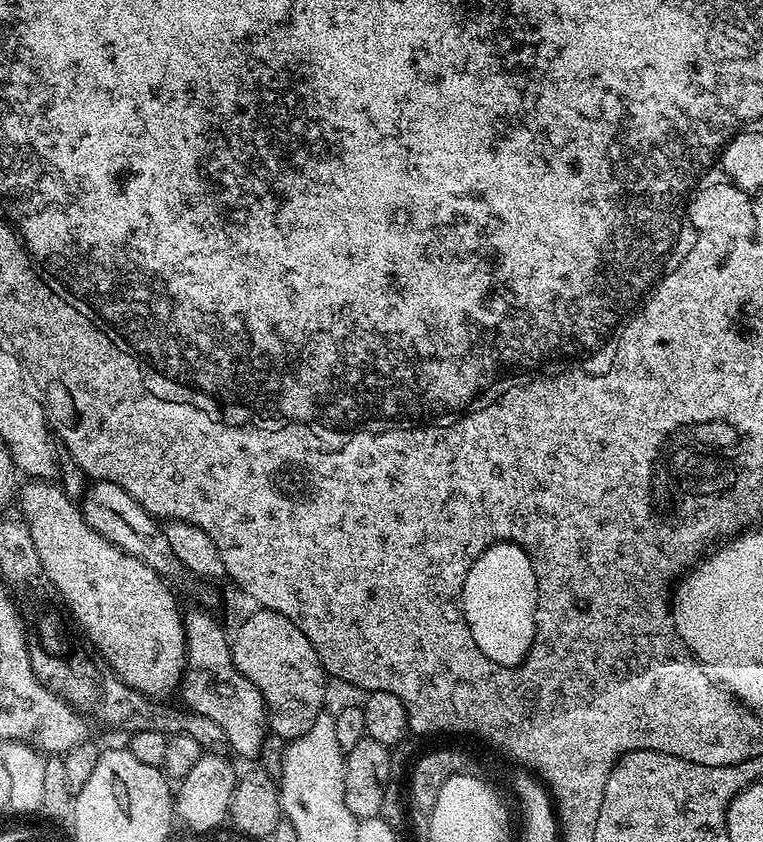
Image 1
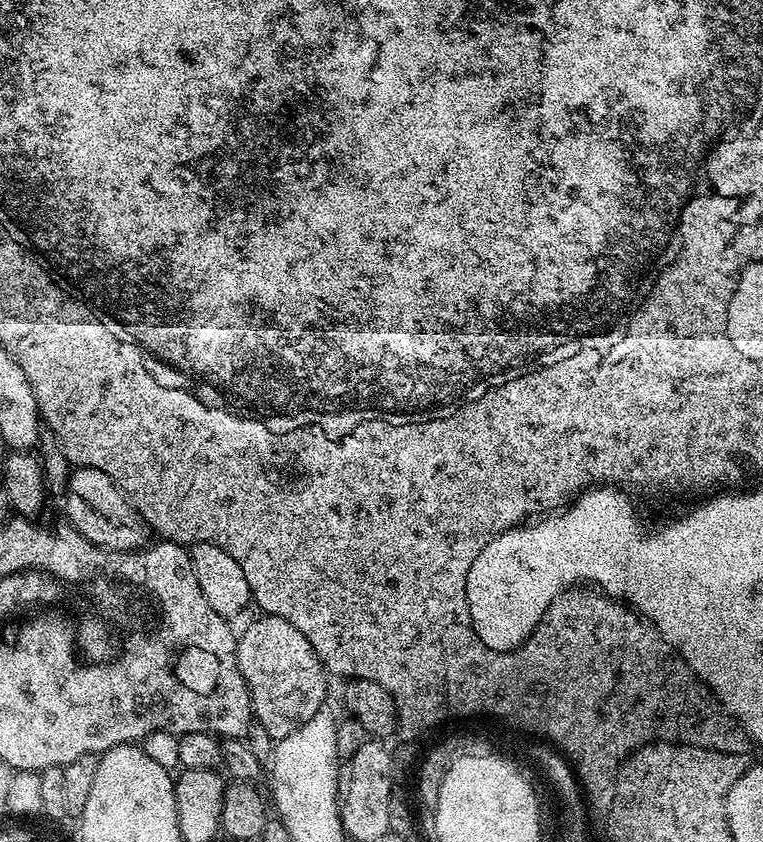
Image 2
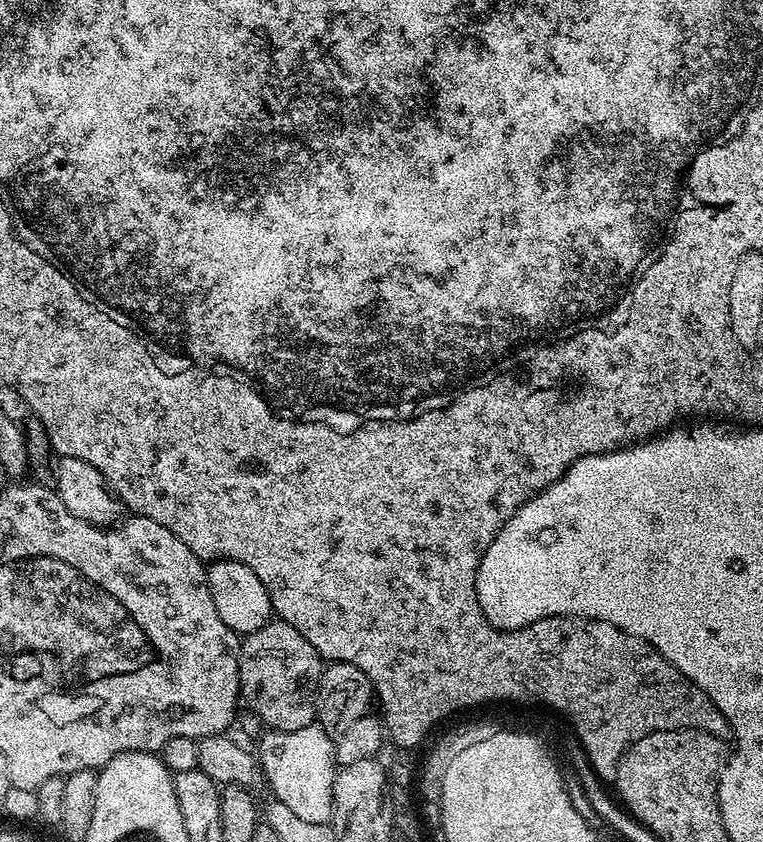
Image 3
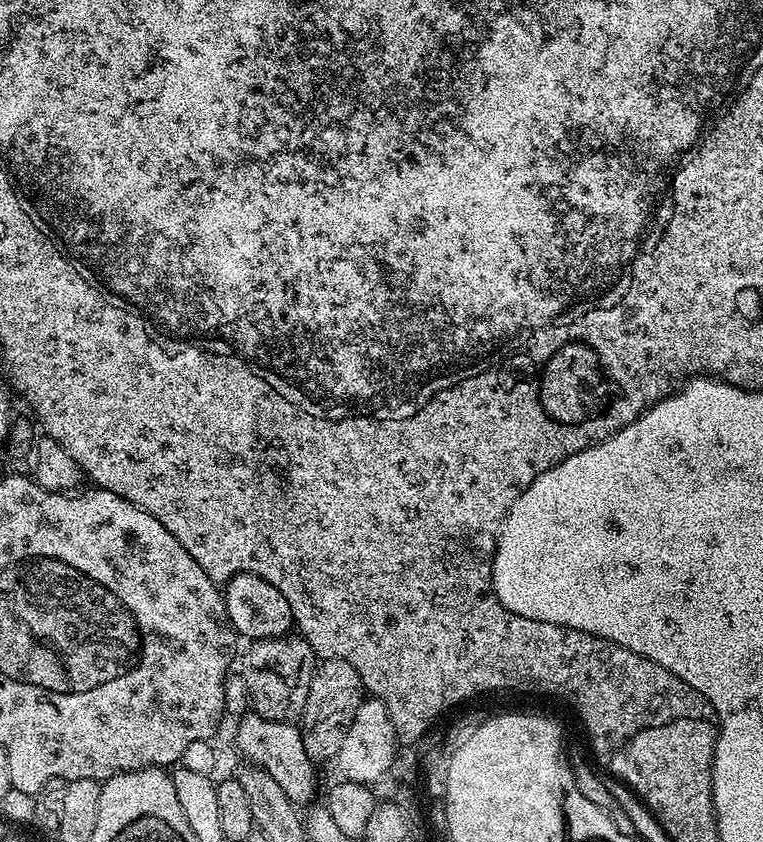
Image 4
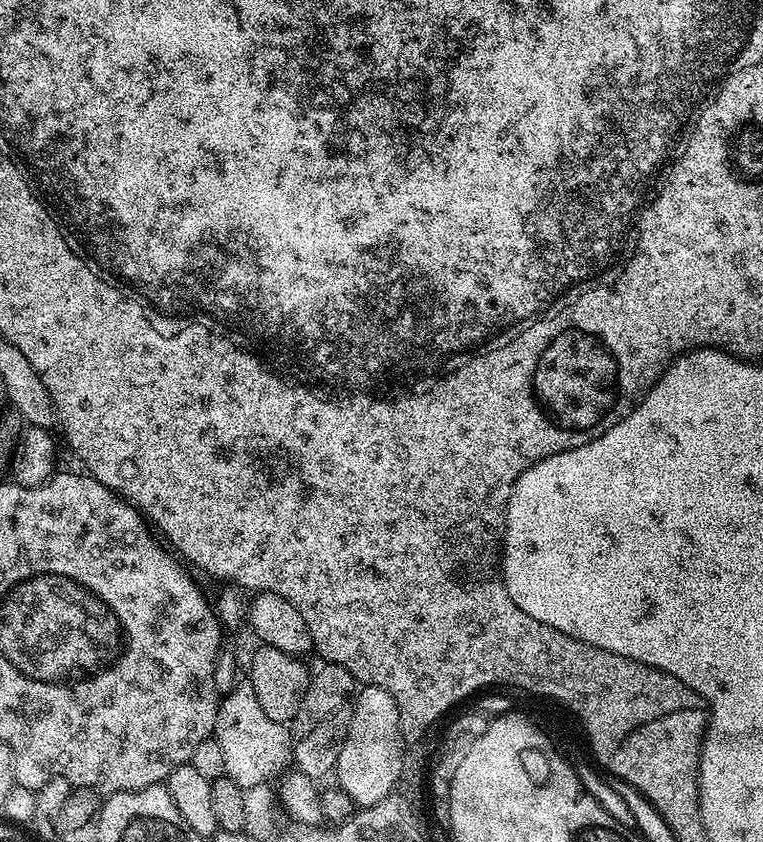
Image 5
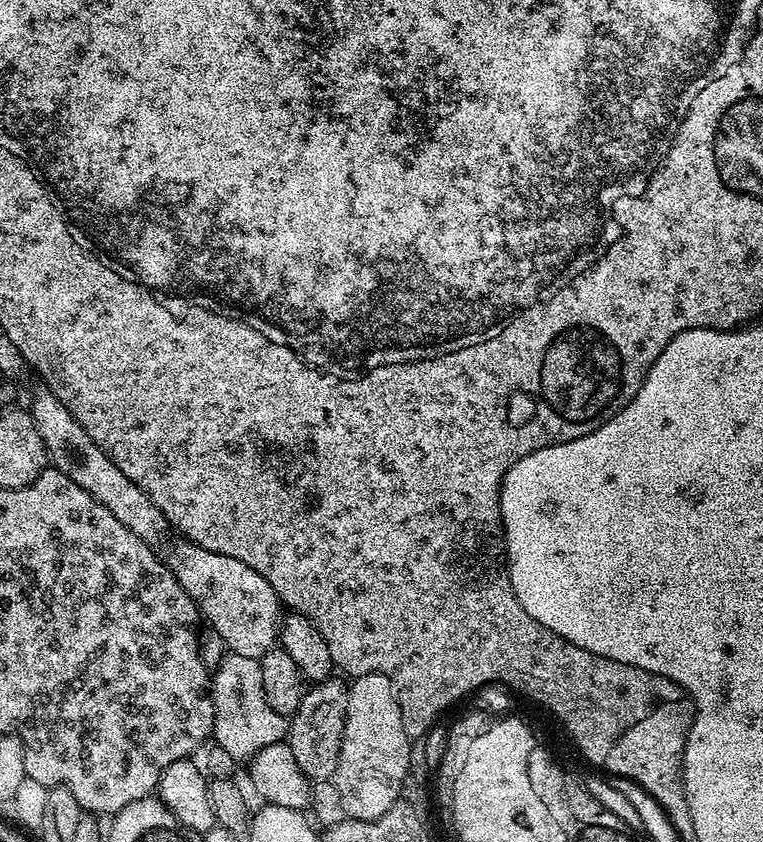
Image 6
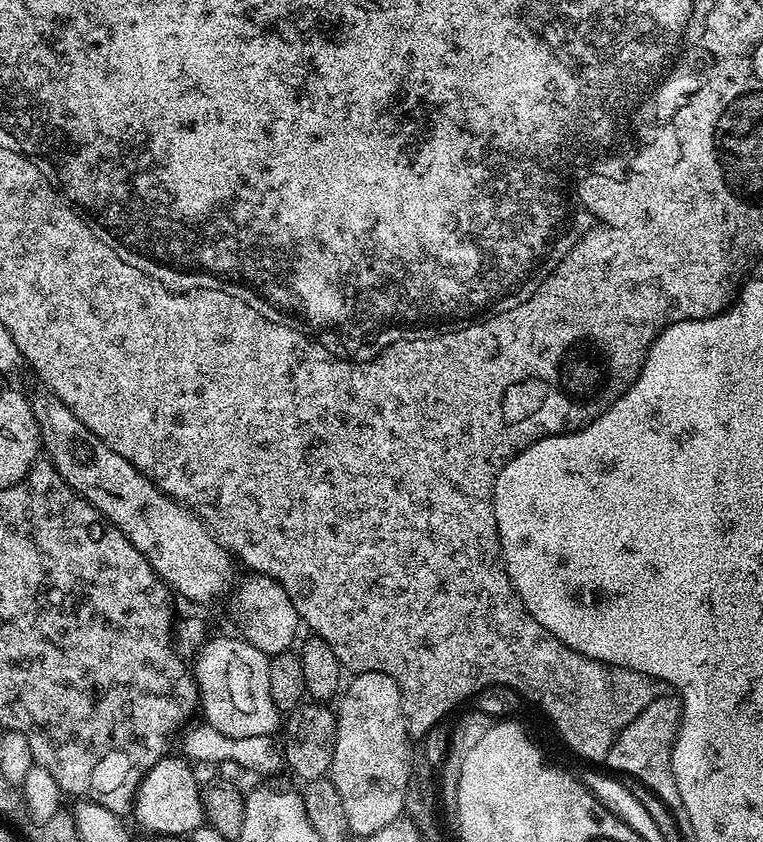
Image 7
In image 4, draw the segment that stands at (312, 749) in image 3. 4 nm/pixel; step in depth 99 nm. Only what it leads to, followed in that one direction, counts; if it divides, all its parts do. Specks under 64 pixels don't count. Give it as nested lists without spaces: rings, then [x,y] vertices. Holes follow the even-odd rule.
[[[249,714],[241,718],[236,728],[236,744],[242,755],[252,759],[249,761],[255,767],[266,770],[266,774],[270,774],[270,778],[282,786],[282,794],[286,794],[293,805],[307,805],[313,799],[311,796],[316,792],[317,765],[306,754],[306,746],[302,746],[302,734],[295,723],[283,724]]]

